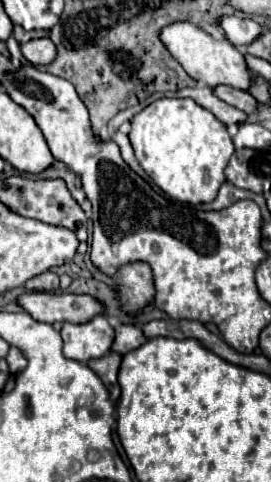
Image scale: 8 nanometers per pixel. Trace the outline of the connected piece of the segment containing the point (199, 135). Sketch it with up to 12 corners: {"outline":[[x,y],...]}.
{"outline":[[157,99],[129,133],[151,181],[207,203],[235,145],[193,99]]}

